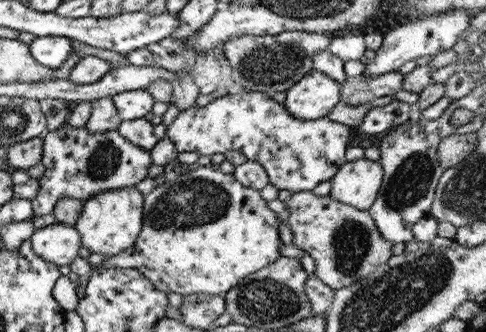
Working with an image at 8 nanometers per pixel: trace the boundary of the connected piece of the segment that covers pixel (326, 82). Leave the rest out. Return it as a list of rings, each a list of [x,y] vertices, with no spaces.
[[[310,70],[285,92],[286,98],[281,104],[299,120],[324,118],[340,100],[339,87],[322,72]]]

